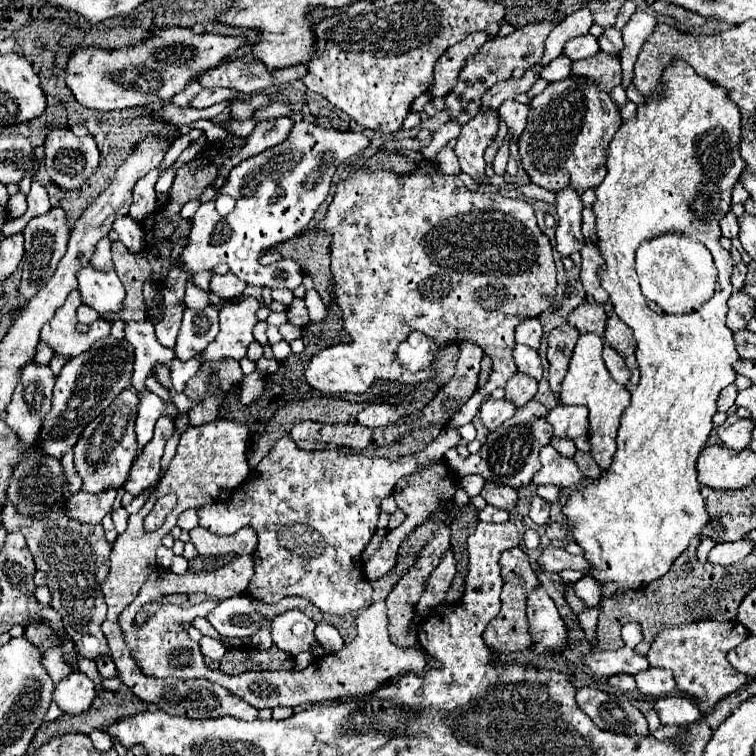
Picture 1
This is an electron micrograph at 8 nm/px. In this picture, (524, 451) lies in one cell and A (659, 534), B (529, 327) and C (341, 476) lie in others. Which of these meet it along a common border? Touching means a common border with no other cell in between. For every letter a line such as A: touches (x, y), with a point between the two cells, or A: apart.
A: apart
B: apart
C: touches (447, 451)

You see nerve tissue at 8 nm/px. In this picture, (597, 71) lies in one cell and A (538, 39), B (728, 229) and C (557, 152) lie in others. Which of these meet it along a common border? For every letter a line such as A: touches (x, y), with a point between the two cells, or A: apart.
A: apart
B: apart
C: touches (591, 82)

